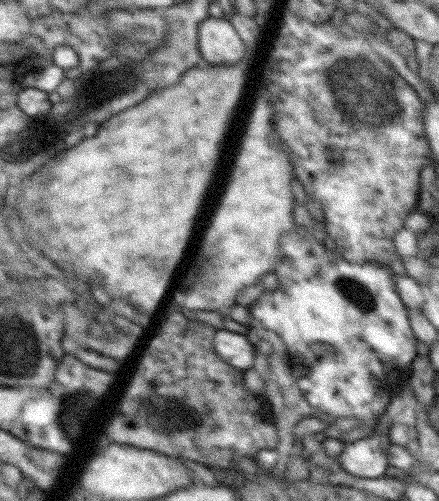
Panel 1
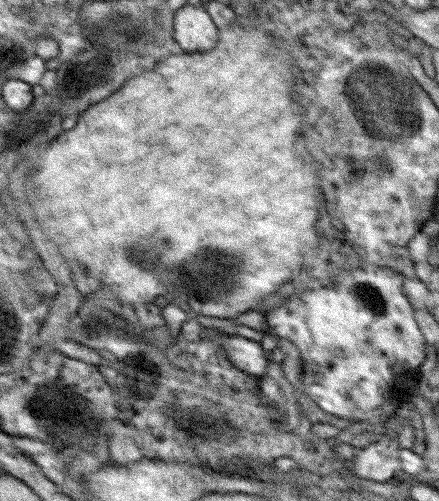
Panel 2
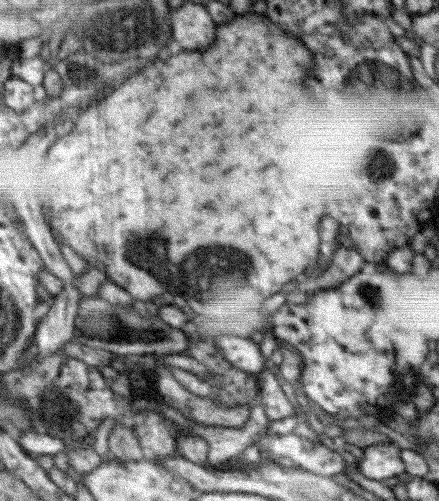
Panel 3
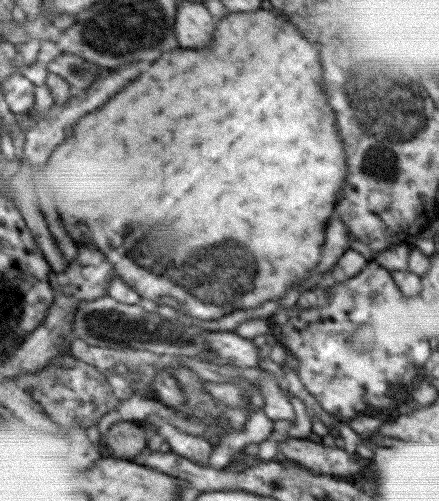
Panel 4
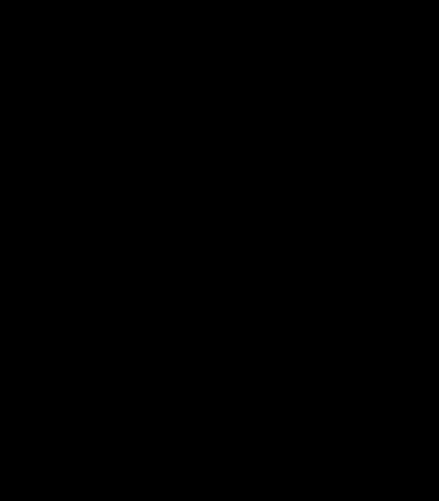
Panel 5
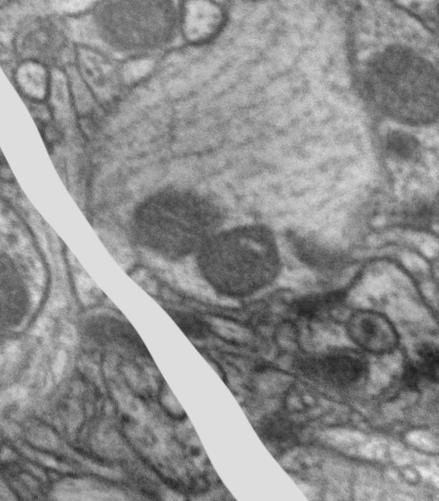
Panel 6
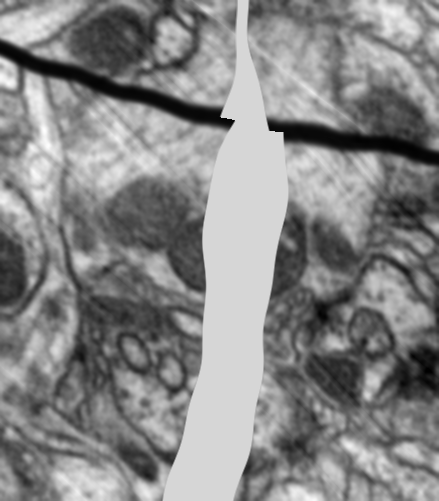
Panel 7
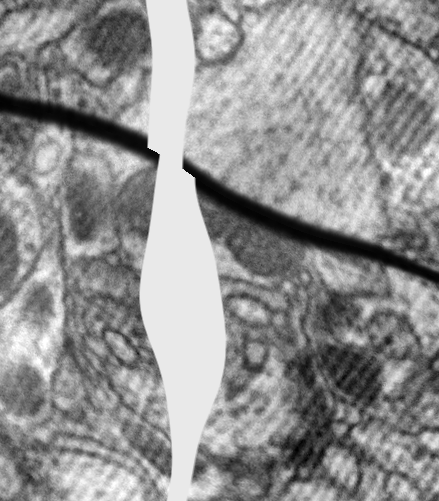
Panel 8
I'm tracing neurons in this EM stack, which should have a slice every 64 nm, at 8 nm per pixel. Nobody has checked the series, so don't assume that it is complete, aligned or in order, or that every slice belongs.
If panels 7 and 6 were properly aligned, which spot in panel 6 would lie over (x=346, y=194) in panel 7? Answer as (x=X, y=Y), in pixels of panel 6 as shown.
(x=333, y=199)

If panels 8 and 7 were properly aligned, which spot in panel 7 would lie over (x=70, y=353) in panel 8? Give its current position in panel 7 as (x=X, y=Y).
(x=80, y=358)

